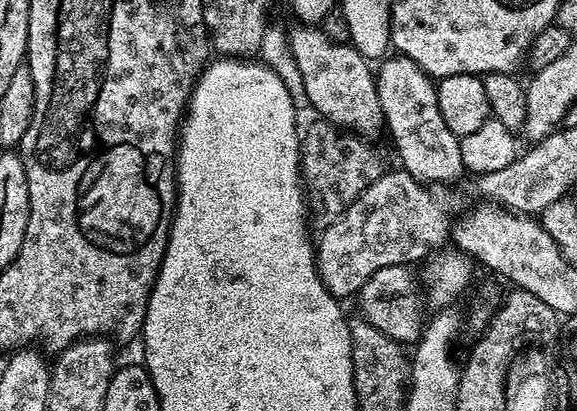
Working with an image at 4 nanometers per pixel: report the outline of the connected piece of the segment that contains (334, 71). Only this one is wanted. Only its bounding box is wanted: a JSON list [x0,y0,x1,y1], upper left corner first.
[290,25,384,137]

